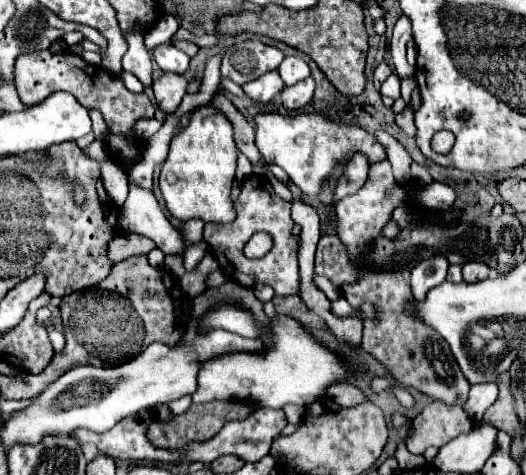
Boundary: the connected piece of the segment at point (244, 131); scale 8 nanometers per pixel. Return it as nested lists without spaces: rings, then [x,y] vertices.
[[[215,94],[215,98],[213,98],[213,106],[217,106],[217,110],[221,112],[223,110],[223,114],[227,116],[227,120],[231,122],[231,126],[233,126],[233,132],[235,132],[235,144],[237,144],[237,148],[251,160],[251,164],[253,164],[253,174],[263,174],[263,170],[261,170],[261,154],[259,154],[259,150],[257,150],[257,146],[255,146],[255,142],[253,142],[253,136],[255,136],[255,130],[253,130],[253,122],[249,120],[249,118],[245,118],[223,94]]]

